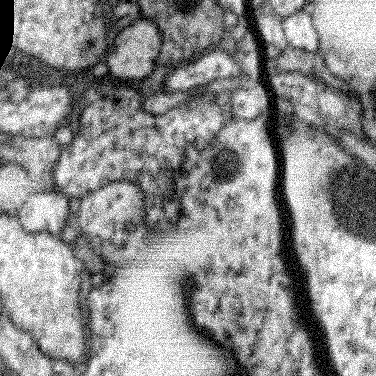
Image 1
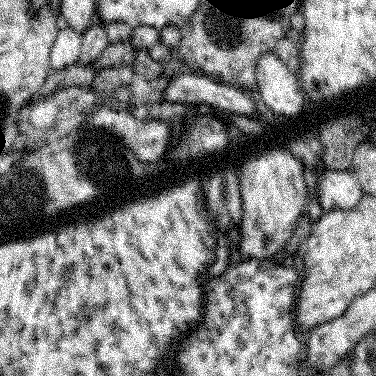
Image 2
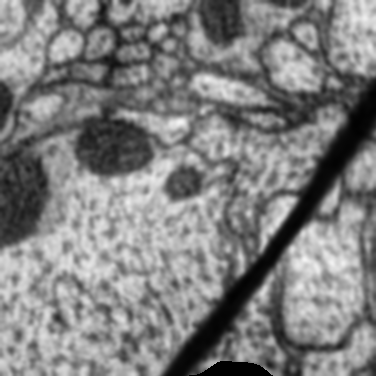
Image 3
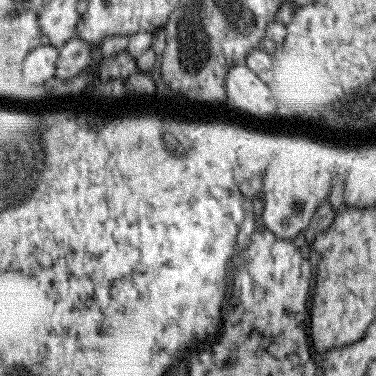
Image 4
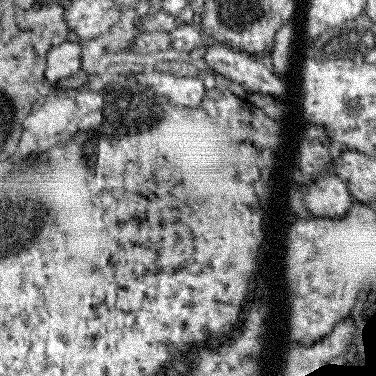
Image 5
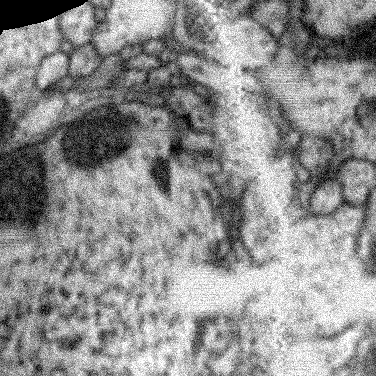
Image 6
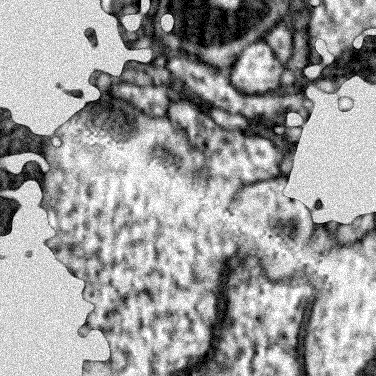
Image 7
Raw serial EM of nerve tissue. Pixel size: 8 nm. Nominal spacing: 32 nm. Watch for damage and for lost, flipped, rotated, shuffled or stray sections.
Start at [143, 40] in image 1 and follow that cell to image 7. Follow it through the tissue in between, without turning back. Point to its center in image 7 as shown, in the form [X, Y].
[258, 73]

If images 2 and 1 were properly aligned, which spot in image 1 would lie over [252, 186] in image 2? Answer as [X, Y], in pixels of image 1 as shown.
[136, 210]

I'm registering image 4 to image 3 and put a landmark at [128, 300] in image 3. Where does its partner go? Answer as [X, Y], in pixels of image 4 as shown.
[114, 273]

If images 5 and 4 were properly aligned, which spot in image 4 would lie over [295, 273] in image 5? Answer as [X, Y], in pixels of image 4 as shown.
[335, 275]

